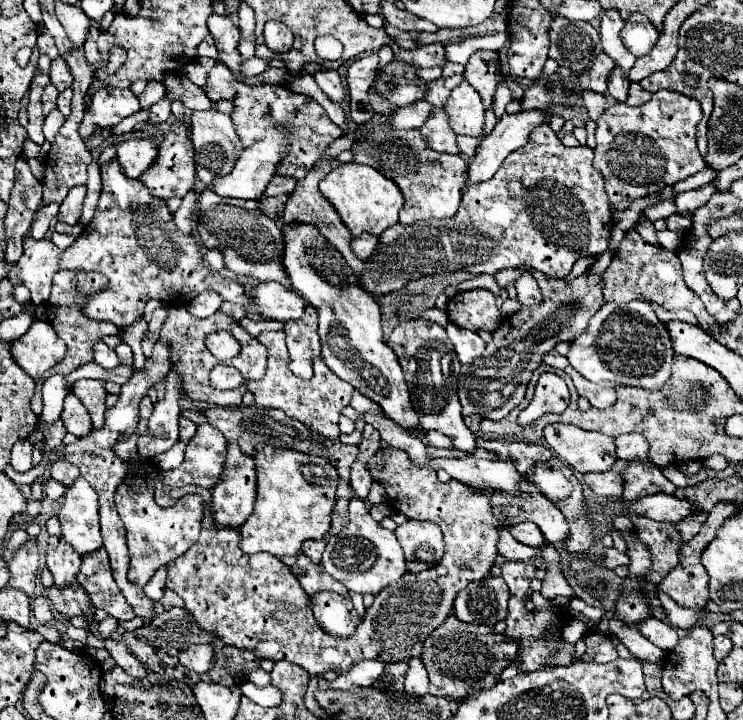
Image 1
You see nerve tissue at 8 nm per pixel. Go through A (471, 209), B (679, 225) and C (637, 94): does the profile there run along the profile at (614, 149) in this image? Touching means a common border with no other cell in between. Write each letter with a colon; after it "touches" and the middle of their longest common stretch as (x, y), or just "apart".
A: touches (601, 176)
B: apart
C: touches (637, 105)

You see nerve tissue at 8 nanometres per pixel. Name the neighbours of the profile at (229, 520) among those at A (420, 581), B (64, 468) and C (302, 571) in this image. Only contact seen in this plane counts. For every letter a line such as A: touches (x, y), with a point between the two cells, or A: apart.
A: touches (212, 518)
B: apart
C: apart

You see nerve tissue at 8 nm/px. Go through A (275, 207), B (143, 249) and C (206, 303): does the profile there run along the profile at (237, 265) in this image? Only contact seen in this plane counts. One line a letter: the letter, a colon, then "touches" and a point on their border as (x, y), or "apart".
A: touches (265, 213)
B: touches (199, 242)
C: apart

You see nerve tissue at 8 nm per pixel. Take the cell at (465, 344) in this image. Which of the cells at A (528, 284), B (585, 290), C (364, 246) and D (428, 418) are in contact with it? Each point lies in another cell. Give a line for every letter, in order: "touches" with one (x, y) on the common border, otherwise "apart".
A: apart
B: touches (476, 358)
C: apart
D: touches (453, 346)

